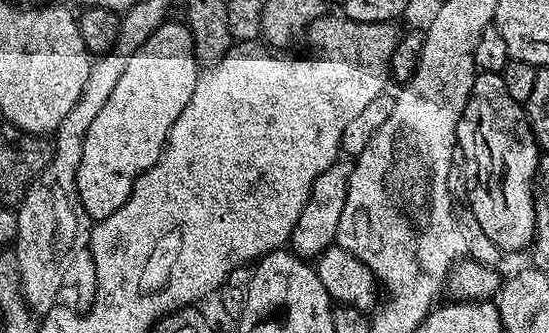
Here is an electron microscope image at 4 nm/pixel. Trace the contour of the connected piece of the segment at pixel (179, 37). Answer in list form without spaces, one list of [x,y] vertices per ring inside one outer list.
[[[166,20],[153,35],[149,35],[147,42],[131,57],[127,58],[125,71],[117,87],[113,87],[109,100],[97,119],[93,119],[92,126],[85,137],[85,148],[81,151],[81,167],[77,169],[77,191],[79,202],[91,217],[92,222],[103,221],[113,211],[117,211],[129,199],[133,187],[141,174],[149,171],[159,161],[167,136],[171,128],[177,123],[181,111],[185,111],[185,103],[193,96],[193,89],[197,87],[197,79],[201,72],[201,62],[194,53],[193,35],[186,24]]]

